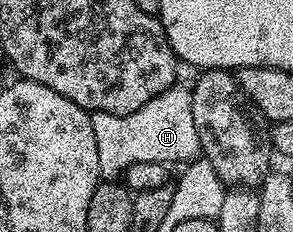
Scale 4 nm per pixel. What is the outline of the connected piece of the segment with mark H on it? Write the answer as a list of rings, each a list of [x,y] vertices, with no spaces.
[[[176,85],[165,89],[153,101],[133,109],[133,113],[114,115],[104,111],[90,112],[93,137],[97,137],[97,165],[104,180],[115,181],[129,165],[139,161],[157,161],[168,165],[186,165],[200,158],[199,138],[193,125],[191,87]]]

